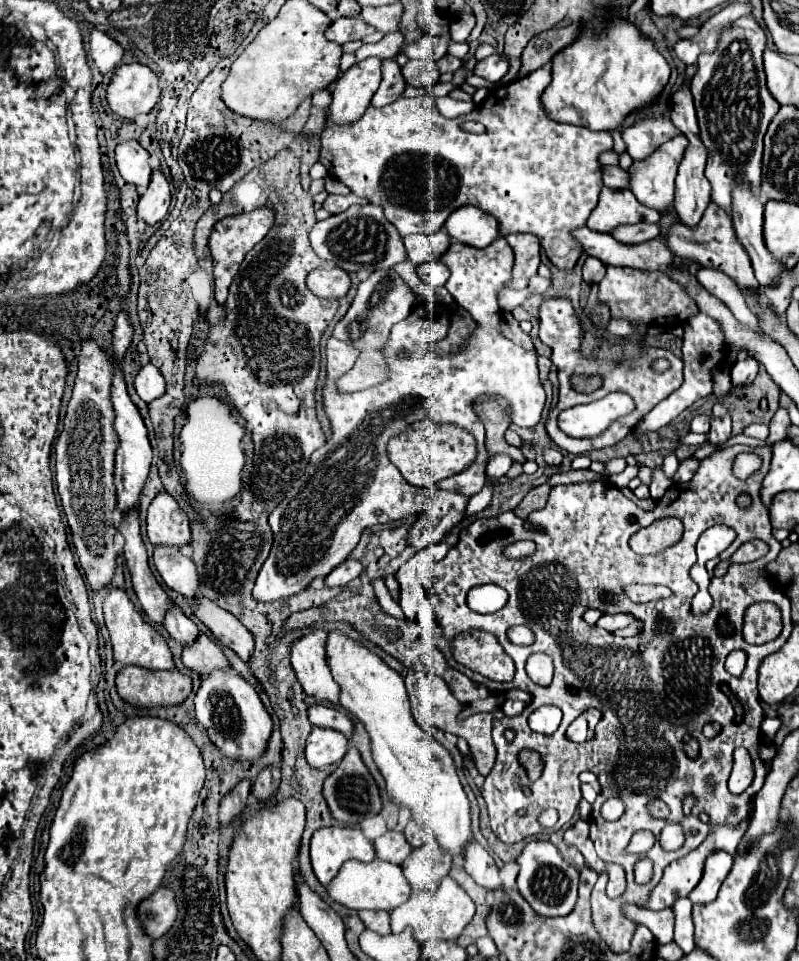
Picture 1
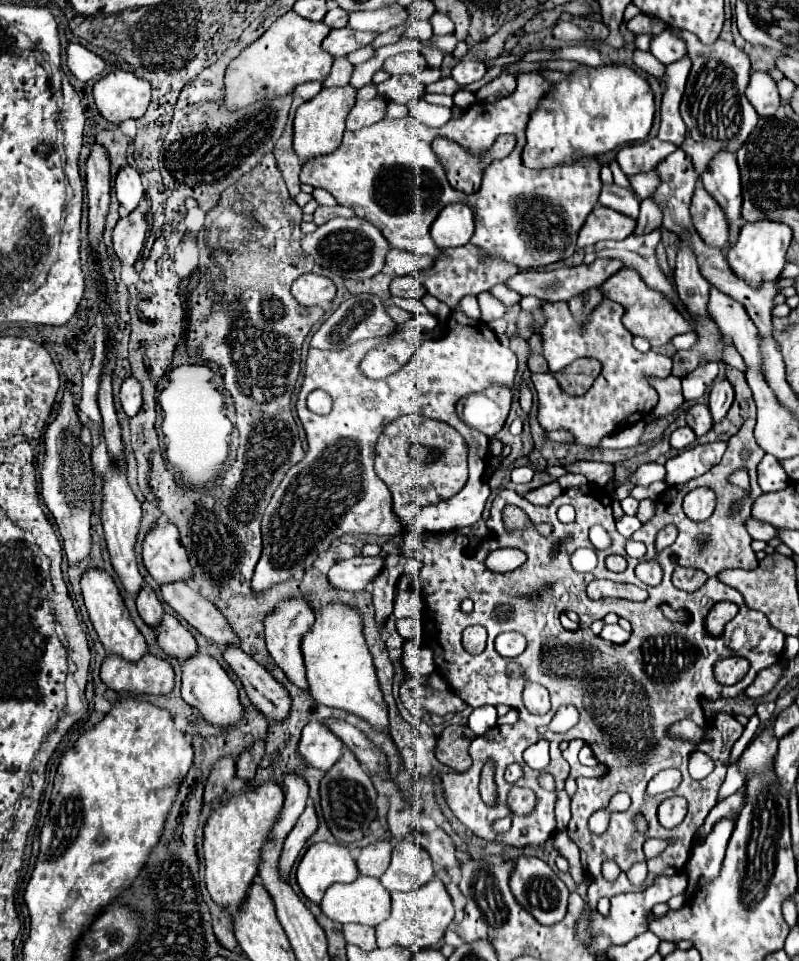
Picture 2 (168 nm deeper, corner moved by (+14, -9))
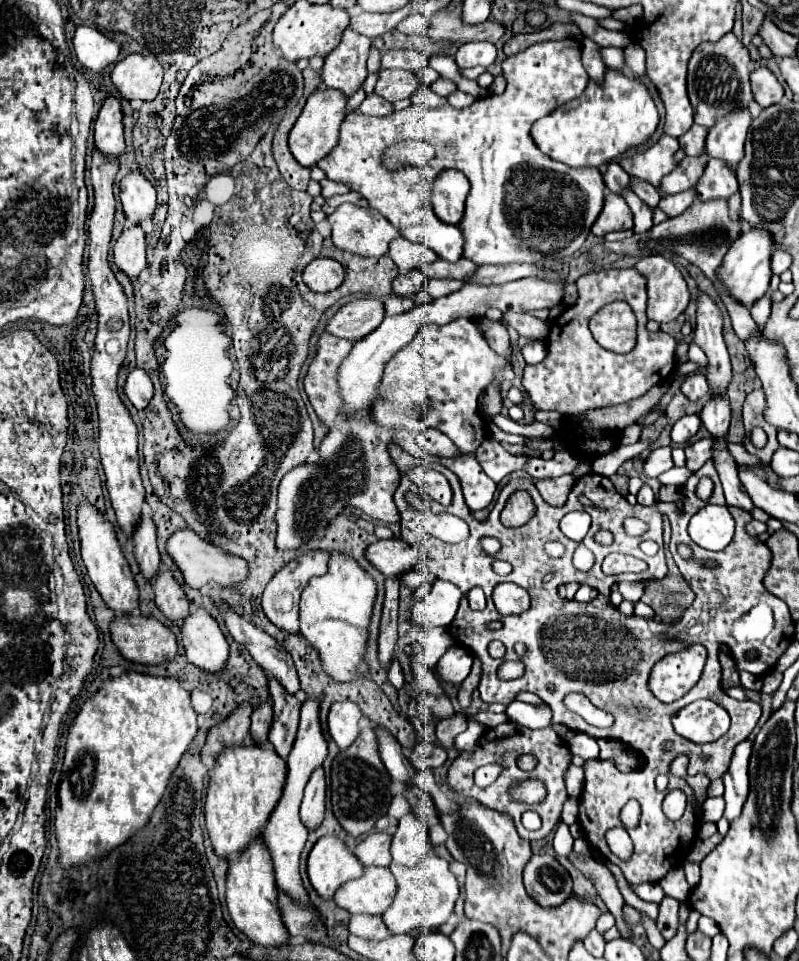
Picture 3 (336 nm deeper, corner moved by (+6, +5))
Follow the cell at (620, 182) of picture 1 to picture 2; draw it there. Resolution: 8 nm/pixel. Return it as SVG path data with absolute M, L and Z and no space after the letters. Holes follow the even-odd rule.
M605 183L599 195L599 203L605 207L611 207L619 213L625 213L633 219L637 219L639 215L639 199L635 197L635 193L627 187L621 187L617 183Z

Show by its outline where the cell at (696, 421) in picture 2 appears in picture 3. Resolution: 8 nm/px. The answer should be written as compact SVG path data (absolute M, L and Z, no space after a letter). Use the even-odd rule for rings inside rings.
M691 373L683 379L681 383L681 391L691 399L691 401L697 401L701 399L703 395L707 395L707 379L703 373Z

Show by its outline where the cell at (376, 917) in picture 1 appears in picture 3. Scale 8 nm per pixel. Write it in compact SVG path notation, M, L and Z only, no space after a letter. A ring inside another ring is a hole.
M353 915L349 921L349 931L363 939L385 939L391 935L383 919L377 915Z

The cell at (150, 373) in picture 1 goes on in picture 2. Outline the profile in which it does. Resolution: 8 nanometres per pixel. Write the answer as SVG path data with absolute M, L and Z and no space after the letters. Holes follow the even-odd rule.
M135 377L125 379L123 385L121 385L119 397L121 397L123 411L125 411L129 417L137 415L137 411L141 409L141 401L143 401L143 399L141 399L141 383L139 383Z

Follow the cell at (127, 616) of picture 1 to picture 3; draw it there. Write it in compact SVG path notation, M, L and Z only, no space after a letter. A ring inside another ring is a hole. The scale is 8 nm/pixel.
M81 501L77 507L77 527L81 541L81 559L87 567L87 575L91 577L95 589L101 593L103 601L119 615L119 613L137 613L137 585L133 581L133 573L129 569L127 559L121 553L115 527L105 519L105 515L89 501Z

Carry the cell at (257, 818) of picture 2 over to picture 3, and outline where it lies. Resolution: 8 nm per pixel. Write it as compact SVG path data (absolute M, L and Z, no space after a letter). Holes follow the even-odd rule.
M245 741L237 747L227 747L213 765L213 771L209 773L209 789L205 799L205 823L209 831L209 839L213 843L213 849L219 857L229 859L231 855L237 855L241 849L249 845L251 839L255 839L261 833L261 827L269 819L269 813L275 809L277 801L281 799L281 789L285 785L285 761L271 749L265 749L261 743Z

